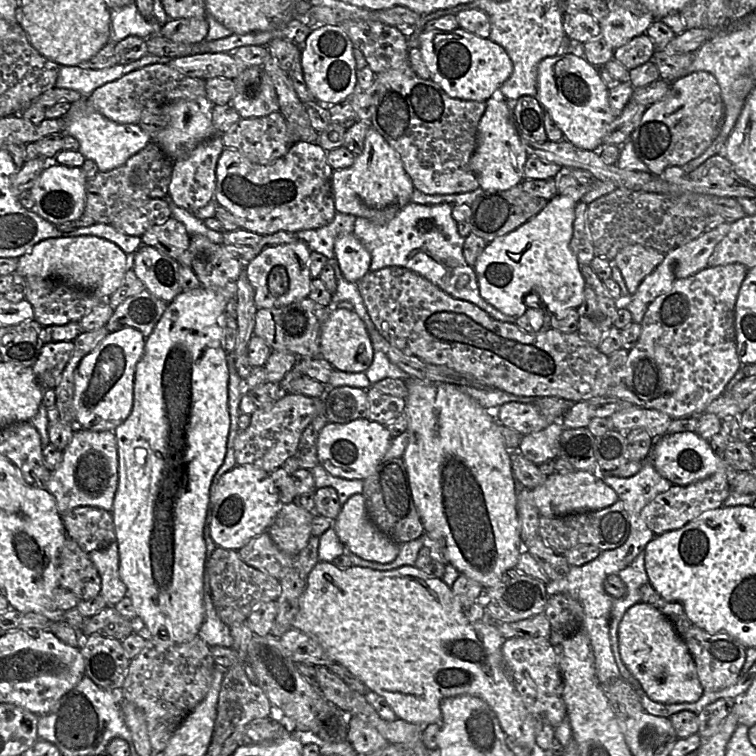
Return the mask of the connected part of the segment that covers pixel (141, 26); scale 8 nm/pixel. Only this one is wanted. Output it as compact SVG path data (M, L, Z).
M135 3L122 8L111 8L112 41L122 41L129 36L143 39L158 34L162 25L159 22L147 20L138 10Z

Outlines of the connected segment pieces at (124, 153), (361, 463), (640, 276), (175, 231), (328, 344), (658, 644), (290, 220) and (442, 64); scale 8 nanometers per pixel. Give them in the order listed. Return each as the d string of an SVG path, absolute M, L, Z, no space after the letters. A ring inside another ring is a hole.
M86 98L71 103L71 108L64 116L64 134L75 137L80 144L79 152L86 158L93 160L100 172L107 172L122 166L126 161L146 147L152 141L148 133L138 124L120 124L97 112Z
M367 418L349 423L328 422L319 433L318 461L331 475L347 480L365 480L375 473L390 448L392 437L386 425Z
M632 244L621 249L612 263L617 266L624 278L630 294L634 294L643 279L665 258L665 254L651 247Z
M170 217L164 224L148 229L141 236L142 244L151 246L175 259L180 265L191 266L190 234L183 223Z
M332 307L321 327L320 349L324 359L344 372L365 373L374 358L374 348L364 321L354 310L346 308Z
M637 603L626 611L618 626L618 645L621 660L649 699L674 704L696 702L702 696L703 688L685 642L655 607Z
M295 142L282 157L267 165L251 162L240 152L226 148L216 166L214 200L233 214L240 228L262 236L278 231L296 233L300 230L320 228L332 221L336 214L332 193L333 168L326 159L327 151L317 143Z
M461 27L452 31L423 30L418 35L422 59L430 78L451 98L485 102L496 92L513 72L512 61L505 49L490 38L482 38Z

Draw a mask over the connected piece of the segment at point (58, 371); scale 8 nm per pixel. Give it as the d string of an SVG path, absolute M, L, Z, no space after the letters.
M73 341L44 343L38 359L32 367L43 388L54 389L57 386L73 349Z

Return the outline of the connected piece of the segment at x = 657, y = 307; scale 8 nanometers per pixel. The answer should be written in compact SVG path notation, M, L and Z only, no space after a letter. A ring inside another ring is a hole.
M740 263L707 267L688 278L676 280L667 292L649 303L639 339L629 350L623 366L614 369L607 396L664 412L672 419L703 414L712 401L727 391L728 384L742 368L737 354L734 310L747 271Z

